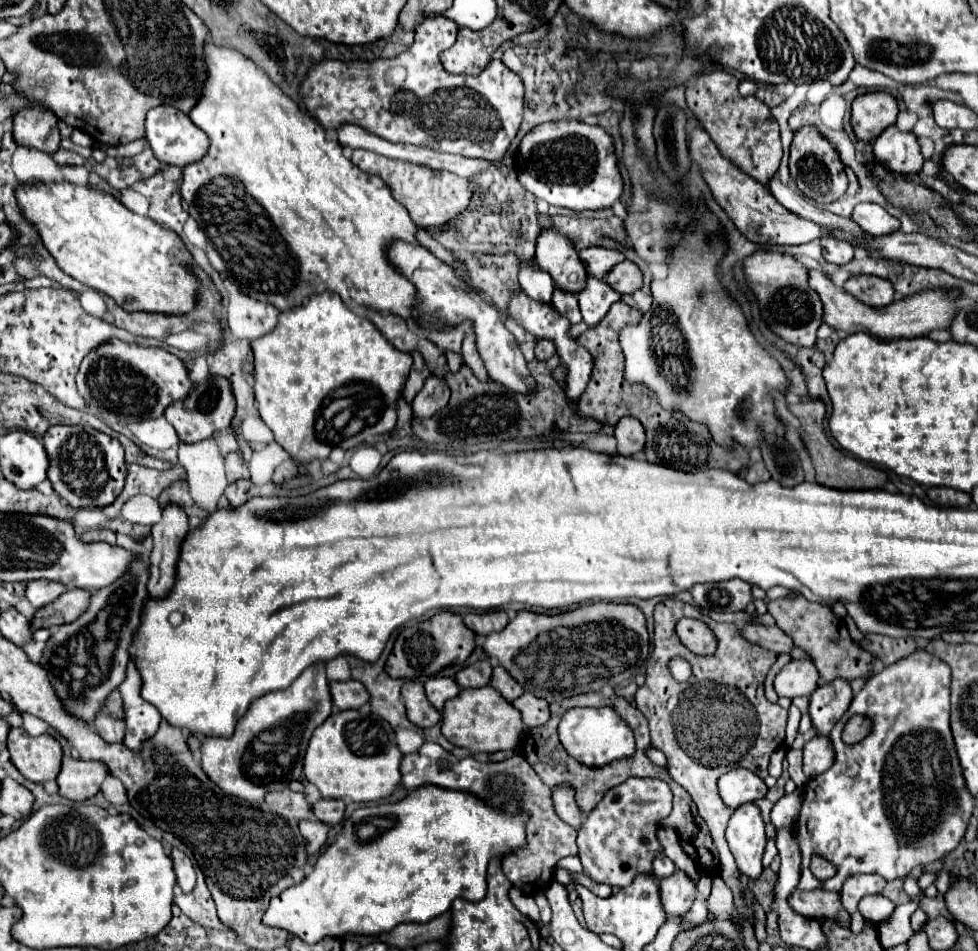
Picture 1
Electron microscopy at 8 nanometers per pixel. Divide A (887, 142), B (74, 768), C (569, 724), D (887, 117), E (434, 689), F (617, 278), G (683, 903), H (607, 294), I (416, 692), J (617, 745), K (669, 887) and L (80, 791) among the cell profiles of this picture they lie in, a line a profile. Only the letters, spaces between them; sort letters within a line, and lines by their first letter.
A
B L
C J
D
E
F
G K
H
I

